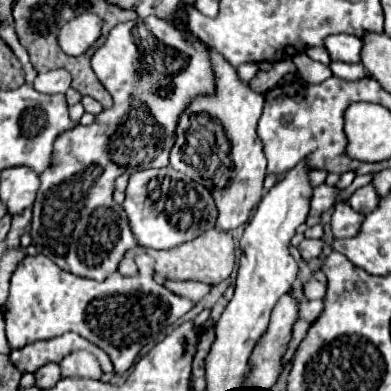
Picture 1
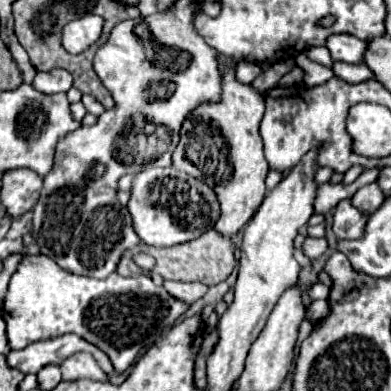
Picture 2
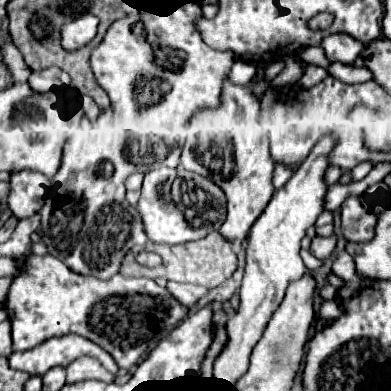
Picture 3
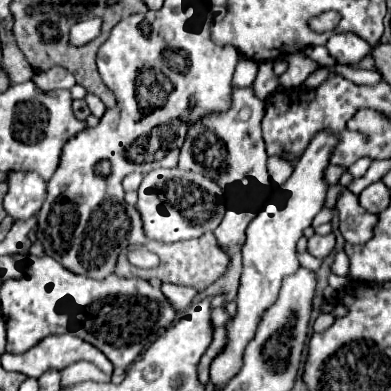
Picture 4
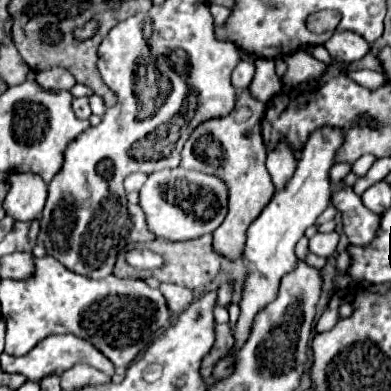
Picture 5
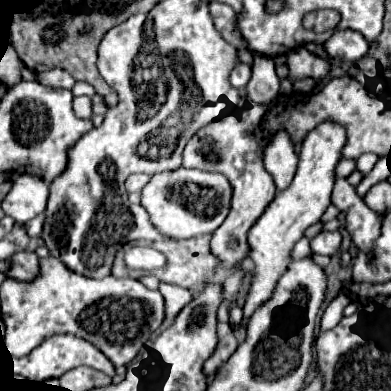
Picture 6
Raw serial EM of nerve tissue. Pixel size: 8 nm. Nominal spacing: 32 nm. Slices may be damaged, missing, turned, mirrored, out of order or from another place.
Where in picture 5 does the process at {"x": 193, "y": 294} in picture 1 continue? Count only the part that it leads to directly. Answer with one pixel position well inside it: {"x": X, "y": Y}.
{"x": 177, "y": 298}

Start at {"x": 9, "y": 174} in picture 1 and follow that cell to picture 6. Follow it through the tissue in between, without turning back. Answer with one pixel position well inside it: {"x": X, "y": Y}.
{"x": 28, "y": 199}

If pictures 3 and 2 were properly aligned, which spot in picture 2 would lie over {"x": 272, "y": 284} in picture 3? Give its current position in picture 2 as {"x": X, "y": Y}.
{"x": 267, "y": 284}

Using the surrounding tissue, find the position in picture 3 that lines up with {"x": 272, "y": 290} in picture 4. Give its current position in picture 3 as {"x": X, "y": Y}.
{"x": 277, "y": 290}

